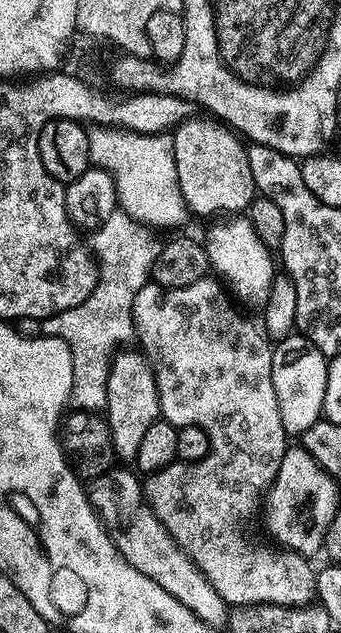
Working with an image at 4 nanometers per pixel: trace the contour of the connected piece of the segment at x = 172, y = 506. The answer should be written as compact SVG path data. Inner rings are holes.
M206 276L200 278L195 284L187 284L187 288L163 288L156 284L146 284L145 287L135 296L135 304L133 305L133 328L135 338L138 338L140 349L146 358L153 363L153 371L155 372L156 384L159 388L159 404L161 405L161 418L171 423L172 426L178 428L183 426L198 426L207 432L209 437L209 455L198 462L183 462L175 460L169 466L150 473L144 479L145 498L149 502L149 507L155 512L155 516L159 516L159 520L163 524L163 528L167 528L167 532L177 543L179 548L183 548L183 552L193 563L199 568L199 572L203 572L203 576L207 578L211 584L211 588L215 588L215 592L219 592L219 596L223 596L223 600L229 603L230 607L234 606L257 606L261 602L266 602L272 606L307 606L316 599L315 580L317 579L317 570L312 566L310 559L302 554L296 554L293 550L284 548L274 548L272 545L261 546L254 552L253 558L249 555L249 544L245 540L245 524L249 517L253 514L253 509L262 505L265 493L269 491L269 486L275 480L275 476L279 472L279 464L283 464L283 456L287 449L287 435L283 428L283 420L279 420L279 400L275 400L275 384L271 384L271 360L273 359L273 346L270 339L253 322L248 322L239 311L236 310L234 299L227 293L226 287L222 285L216 277Z

